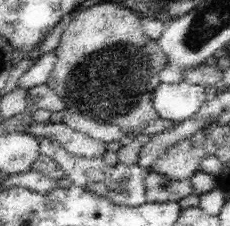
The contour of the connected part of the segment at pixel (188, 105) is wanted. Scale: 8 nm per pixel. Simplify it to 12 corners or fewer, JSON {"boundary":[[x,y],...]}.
{"boundary":[[160,83],[152,95],[161,118],[180,122],[206,103],[206,88]]}

